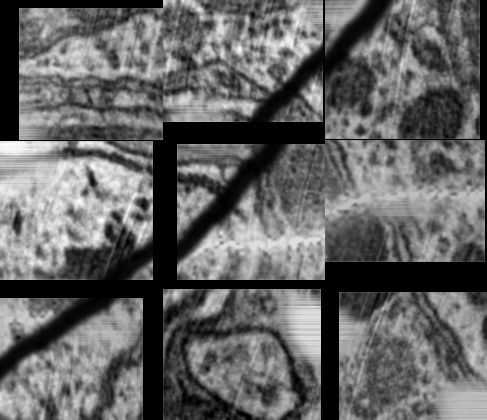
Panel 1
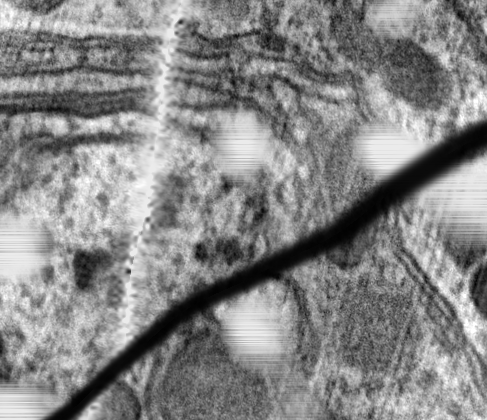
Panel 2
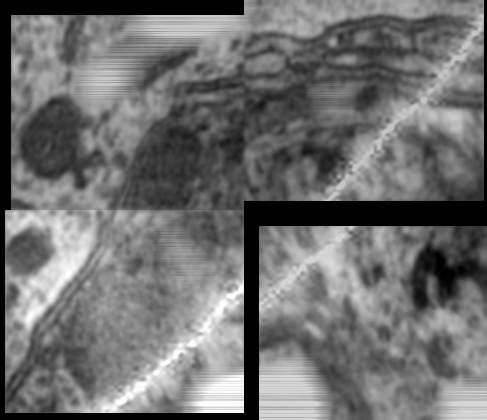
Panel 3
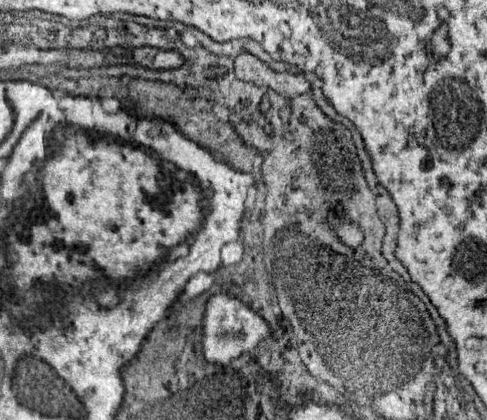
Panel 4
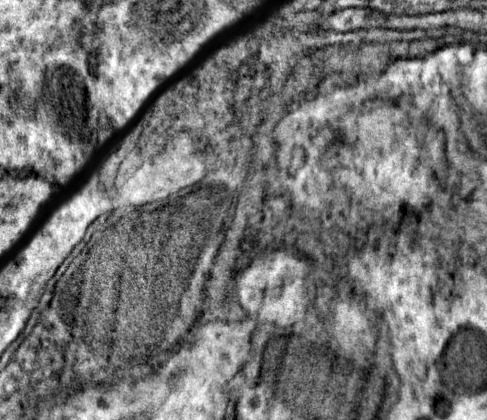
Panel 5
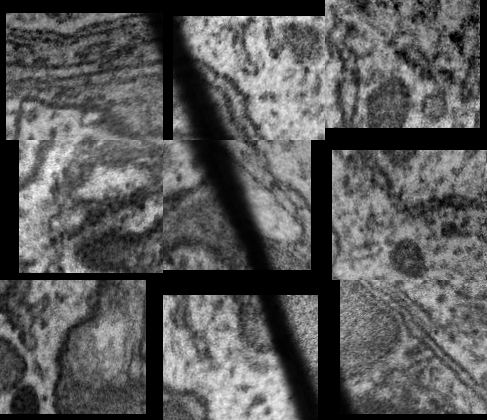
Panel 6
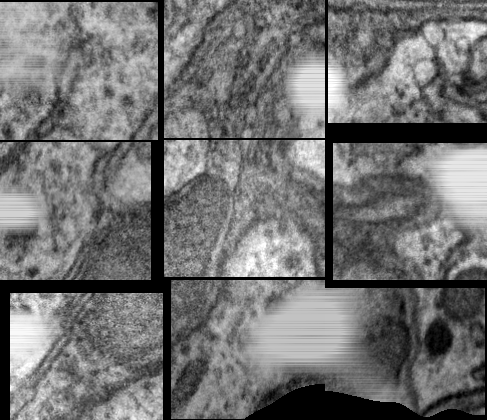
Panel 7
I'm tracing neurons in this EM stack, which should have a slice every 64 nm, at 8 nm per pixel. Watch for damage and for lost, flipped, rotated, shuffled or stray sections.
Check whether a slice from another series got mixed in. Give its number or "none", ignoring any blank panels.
none

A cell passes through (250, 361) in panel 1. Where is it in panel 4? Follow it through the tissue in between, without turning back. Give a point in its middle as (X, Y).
(229, 329)

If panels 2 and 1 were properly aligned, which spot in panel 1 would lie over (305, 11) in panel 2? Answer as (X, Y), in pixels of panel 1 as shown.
(253, 46)

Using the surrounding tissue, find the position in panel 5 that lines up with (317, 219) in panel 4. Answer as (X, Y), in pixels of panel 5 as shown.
(174, 181)

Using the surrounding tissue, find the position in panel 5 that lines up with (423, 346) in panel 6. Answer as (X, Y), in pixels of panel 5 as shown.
(41, 321)

